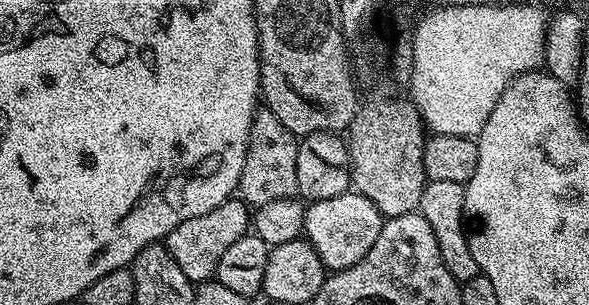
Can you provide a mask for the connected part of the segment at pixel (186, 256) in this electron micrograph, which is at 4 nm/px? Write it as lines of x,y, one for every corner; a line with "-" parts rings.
232,199
205,215
185,219
185,223
181,223
166,237
165,246
188,279
194,283
202,283
214,278
217,263
221,263
221,255
225,255
230,245
237,243
237,239
248,236
248,233
248,206
242,200

